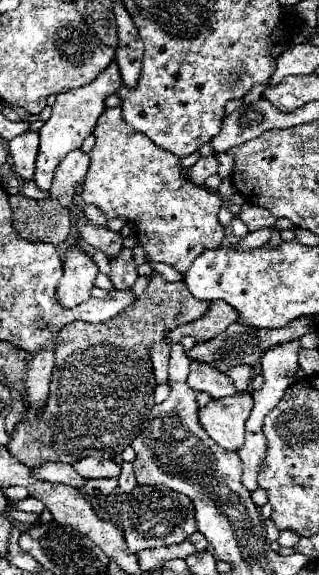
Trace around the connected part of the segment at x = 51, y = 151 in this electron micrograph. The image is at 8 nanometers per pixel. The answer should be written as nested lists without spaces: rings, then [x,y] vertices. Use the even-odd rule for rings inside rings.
[[[110,62],[110,66],[90,84],[82,86],[82,88],[72,88],[66,92],[60,92],[56,96],[56,104],[52,106],[52,116],[48,122],[44,122],[42,130],[40,130],[40,150],[38,150],[38,162],[36,162],[36,176],[34,182],[42,188],[48,190],[52,186],[52,176],[54,170],[58,168],[58,164],[64,160],[64,156],[76,148],[82,146],[84,138],[88,138],[94,128],[96,128],[96,120],[100,118],[100,114],[106,110],[106,98],[116,94],[116,90],[120,90],[122,86],[122,78],[120,78],[120,70],[116,66],[116,62]]]

